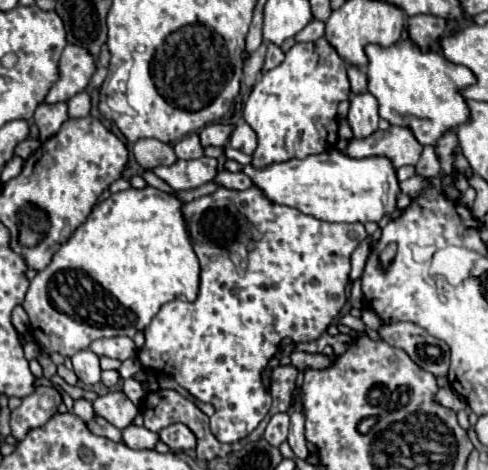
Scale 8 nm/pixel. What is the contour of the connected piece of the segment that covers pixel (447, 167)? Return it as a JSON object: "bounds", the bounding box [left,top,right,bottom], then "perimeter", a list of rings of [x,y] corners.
{"bounds":[436,130,460,174],"perimeter":[[[450,130],[450,132],[448,132],[444,138],[440,138],[438,144],[436,144],[436,154],[438,154],[438,160],[440,160],[442,170],[444,170],[446,174],[452,174],[452,172],[454,172],[452,160],[454,160],[454,152],[456,152],[456,150],[460,150],[458,140],[456,140],[456,132]]]}

